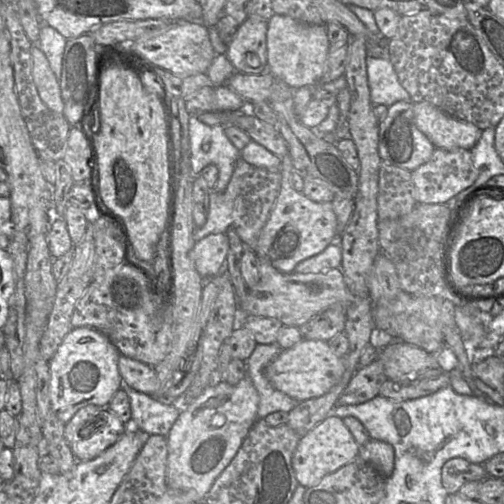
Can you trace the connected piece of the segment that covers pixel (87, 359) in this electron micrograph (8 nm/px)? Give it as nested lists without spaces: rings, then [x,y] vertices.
[[[90,327],[73,328],[48,361],[51,410],[67,424],[83,406],[93,404],[107,408],[113,395],[122,387],[118,370],[120,352],[101,332]]]

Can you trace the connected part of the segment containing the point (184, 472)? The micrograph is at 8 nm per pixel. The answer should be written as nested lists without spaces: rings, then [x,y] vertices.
[[[249,376],[235,385],[220,381],[208,386],[195,400],[184,405],[178,419],[168,435],[168,456],[166,464],[167,485],[190,495],[193,503],[204,501],[205,496],[222,471],[232,461],[254,422],[258,419],[259,395]]]

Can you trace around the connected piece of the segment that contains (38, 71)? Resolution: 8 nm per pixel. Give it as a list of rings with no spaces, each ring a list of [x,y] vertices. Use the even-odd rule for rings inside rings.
[[[35,45],[31,48],[32,75],[39,97],[53,112],[63,113],[64,103],[61,97],[59,80],[50,68],[45,54]]]

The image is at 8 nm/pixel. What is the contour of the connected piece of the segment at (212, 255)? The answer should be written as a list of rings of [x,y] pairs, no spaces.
[[[226,233],[209,234],[197,241],[192,249],[192,261],[203,278],[211,278],[225,269],[225,261],[230,249]]]

